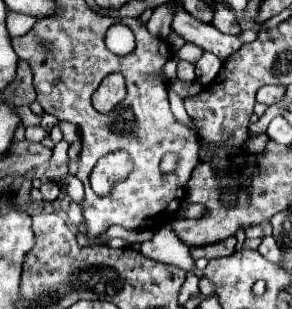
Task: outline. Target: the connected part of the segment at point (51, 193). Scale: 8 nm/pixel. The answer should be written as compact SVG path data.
M49 181L49 183L45 183L45 185L41 187L41 193L43 193L43 199L51 203L51 201L55 201L55 199L59 197L61 187L59 187L59 183L57 183L57 181Z

